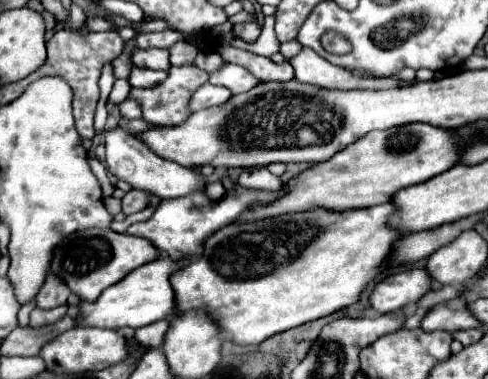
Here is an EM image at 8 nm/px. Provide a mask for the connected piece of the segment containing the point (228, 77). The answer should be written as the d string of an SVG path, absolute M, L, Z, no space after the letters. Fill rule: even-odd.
M225 63L223 67L219 67L217 71L209 73L209 83L213 85L221 85L231 89L231 93L245 93L249 89L253 89L253 85L257 85L259 81L241 65L233 65L233 63Z

